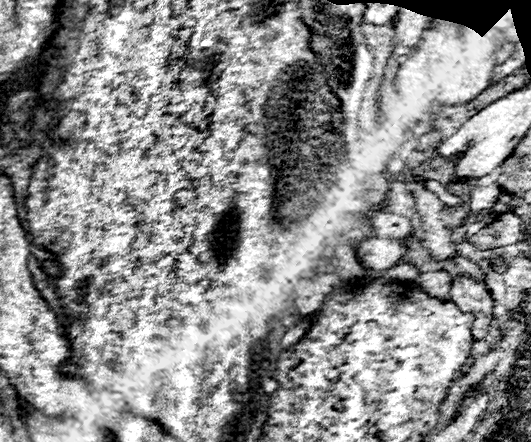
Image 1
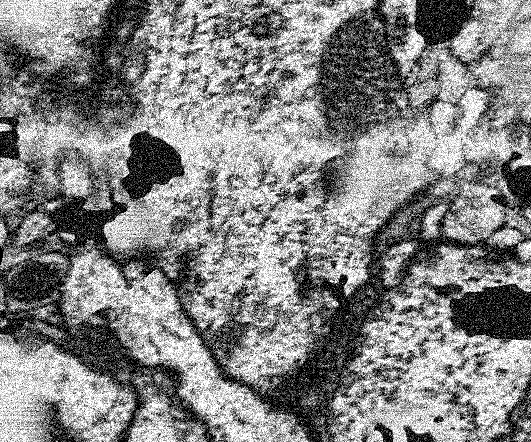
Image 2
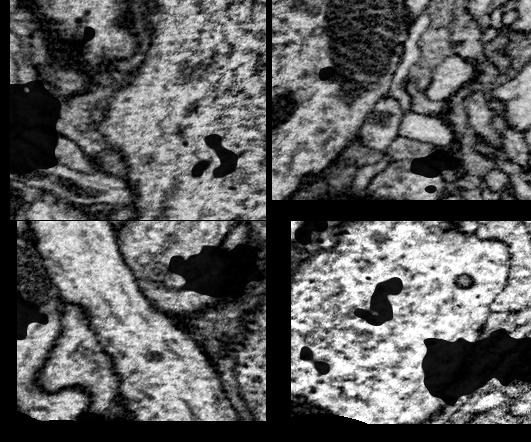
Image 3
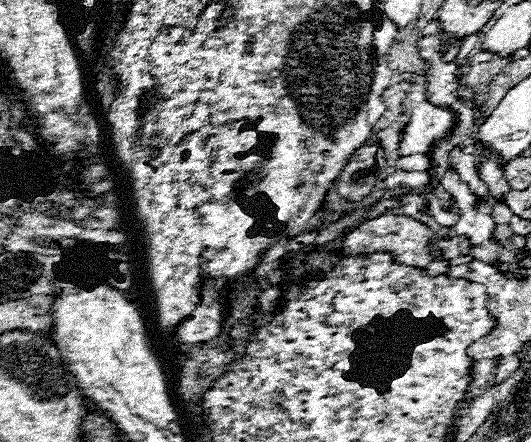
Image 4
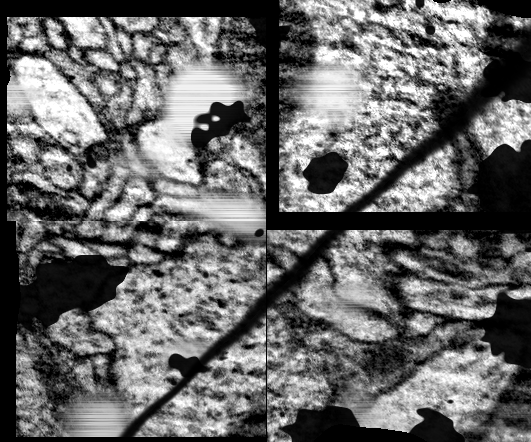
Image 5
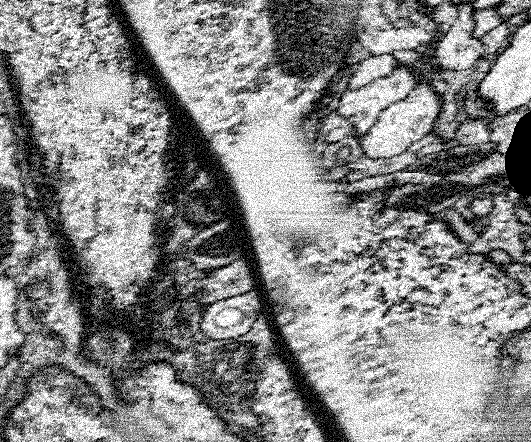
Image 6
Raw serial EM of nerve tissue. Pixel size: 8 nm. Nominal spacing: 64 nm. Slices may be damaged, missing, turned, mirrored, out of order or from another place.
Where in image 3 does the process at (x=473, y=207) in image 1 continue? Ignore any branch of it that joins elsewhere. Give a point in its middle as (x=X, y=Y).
(x=518, y=150)

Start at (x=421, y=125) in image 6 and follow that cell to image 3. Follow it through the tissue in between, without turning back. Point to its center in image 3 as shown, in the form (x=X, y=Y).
(x=454, y=73)

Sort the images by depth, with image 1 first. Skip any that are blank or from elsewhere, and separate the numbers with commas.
1, 2, 3, 4, 5, 6

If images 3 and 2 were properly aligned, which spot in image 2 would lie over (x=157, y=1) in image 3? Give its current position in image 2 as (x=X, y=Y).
(x=146, y=57)

